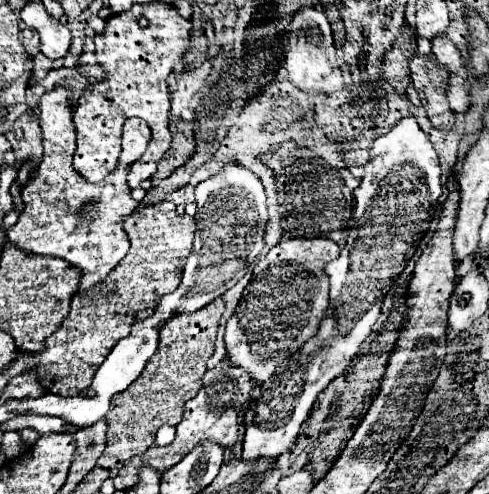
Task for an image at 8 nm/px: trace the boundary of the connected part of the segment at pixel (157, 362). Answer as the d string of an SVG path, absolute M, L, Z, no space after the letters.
M217 297L217 301L209 303L205 309L199 309L199 311L193 311L193 313L181 313L181 315L169 319L165 323L165 327L159 331L161 341L159 341L157 353L145 365L141 377L137 377L137 381L133 381L133 385L129 385L129 389L125 389L123 393L117 393L111 399L111 409L105 415L105 419L107 419L107 447L105 447L103 455L97 459L97 465L103 467L103 469L109 469L111 477L117 475L117 471L123 467L123 463L127 459L131 459L135 455L143 455L153 445L155 433L161 425L165 425L165 423L177 425L181 421L185 401L195 397L197 391L201 389L201 379L207 371L207 361L213 355L213 347L215 347L217 317L221 321L223 311L225 311L225 301L221 297Z

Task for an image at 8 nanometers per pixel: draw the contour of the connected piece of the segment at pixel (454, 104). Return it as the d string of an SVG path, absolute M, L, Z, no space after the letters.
M461 81L459 85L455 85L453 89L449 89L447 91L447 95L449 95L449 105L451 105L451 109L455 111L455 113L459 113L459 115L467 115L469 113L469 93L465 91L465 83Z

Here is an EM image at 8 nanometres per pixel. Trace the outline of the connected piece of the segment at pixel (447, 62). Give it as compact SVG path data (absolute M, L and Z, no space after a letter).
M437 37L435 41L431 41L433 43L433 55L435 55L435 59L453 75L453 73L457 73L461 67L463 67L463 63L461 63L461 55L459 55L459 51L457 51L457 47L449 41L449 37Z

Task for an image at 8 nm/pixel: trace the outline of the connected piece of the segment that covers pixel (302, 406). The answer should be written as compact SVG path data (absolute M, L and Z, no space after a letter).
M413 115L403 117L387 135L381 135L373 141L371 159L365 165L365 173L361 185L355 189L355 227L349 231L347 243L341 251L341 257L325 265L325 273L331 279L331 303L325 319L315 337L309 339L307 345L289 359L285 359L273 377L261 385L261 395L253 399L245 411L245 437L243 437L243 461L249 463L253 459L275 461L283 453L287 453L297 437L301 435L301 425L309 417L317 395L345 371L345 359L351 359L359 353L359 345L371 335L375 321L381 315L383 297L393 285L393 279L401 275L407 261L417 251L423 235L429 229L429 223L435 213L435 205L441 197L441 165L437 153L421 131L417 119Z

